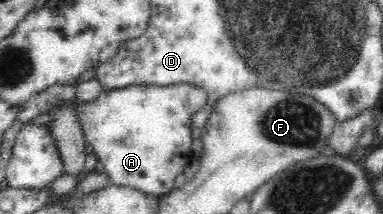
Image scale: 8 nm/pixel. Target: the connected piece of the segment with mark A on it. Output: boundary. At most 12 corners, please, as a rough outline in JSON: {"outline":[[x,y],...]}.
{"outline":[[194,84],[131,85],[76,108],[115,186],[174,189],[194,158]]}

